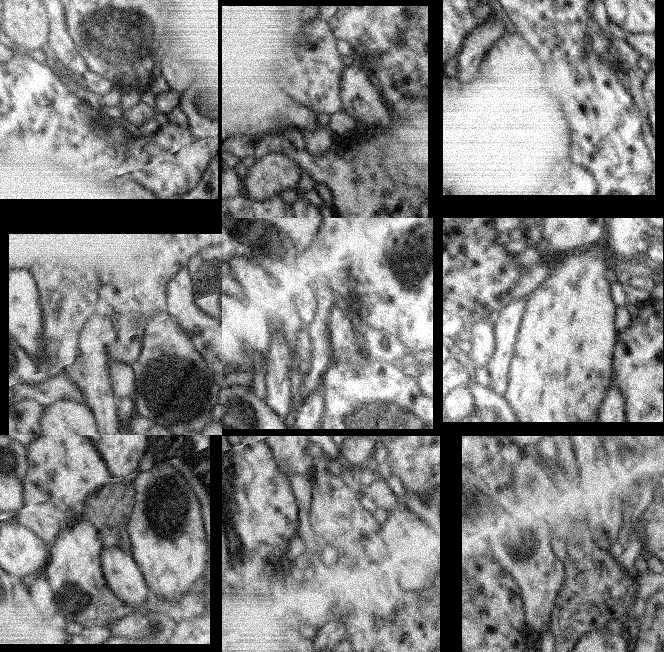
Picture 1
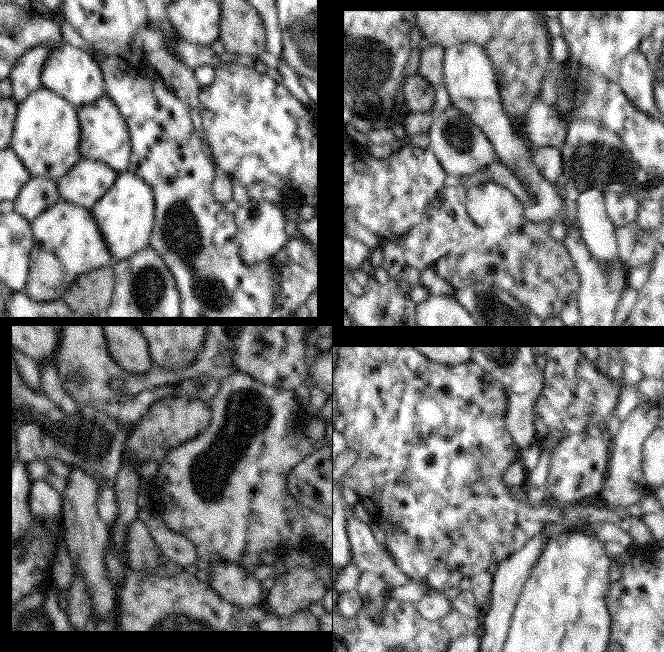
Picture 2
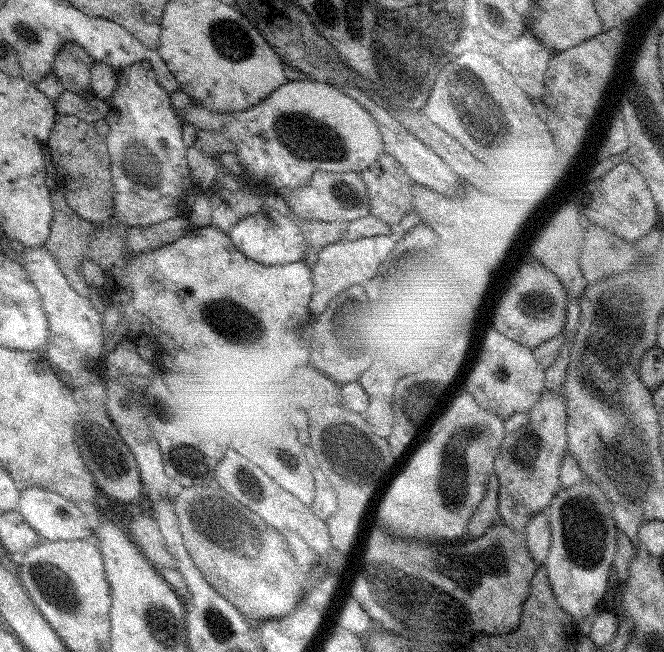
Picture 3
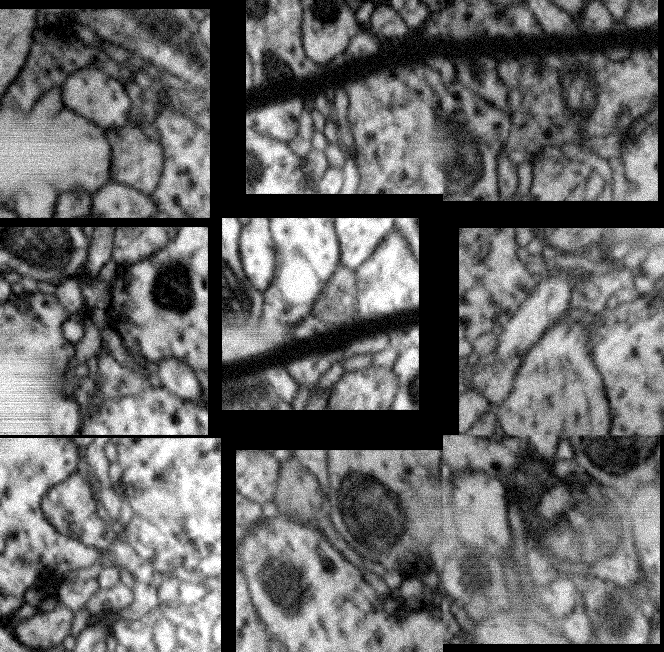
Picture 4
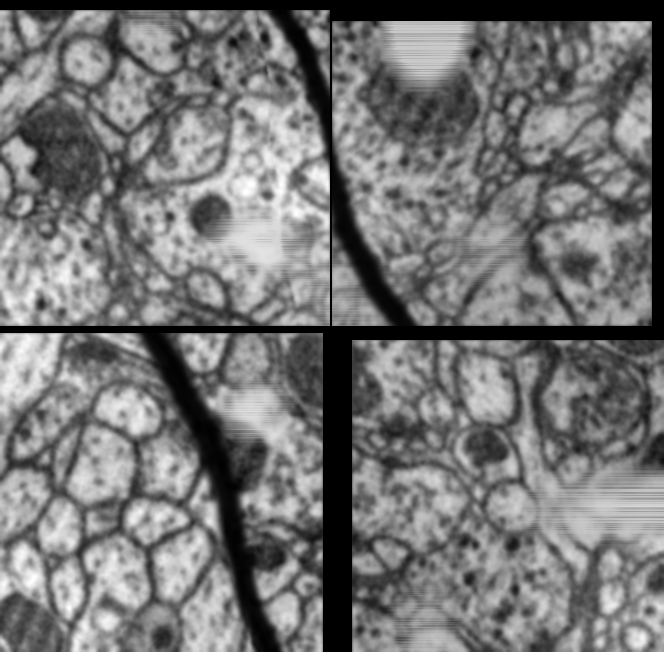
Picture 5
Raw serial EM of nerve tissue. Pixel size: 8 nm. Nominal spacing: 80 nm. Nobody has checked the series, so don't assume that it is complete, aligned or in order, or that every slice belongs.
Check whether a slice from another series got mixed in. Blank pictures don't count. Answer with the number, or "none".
3

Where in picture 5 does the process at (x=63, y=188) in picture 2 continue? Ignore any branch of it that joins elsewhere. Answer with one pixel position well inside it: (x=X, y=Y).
(x=149, y=519)

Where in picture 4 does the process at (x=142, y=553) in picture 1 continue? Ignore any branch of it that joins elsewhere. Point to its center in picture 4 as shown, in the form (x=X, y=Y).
(x=390, y=288)

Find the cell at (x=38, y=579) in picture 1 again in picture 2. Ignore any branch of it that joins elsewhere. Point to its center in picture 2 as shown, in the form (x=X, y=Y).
(x=51, y=384)

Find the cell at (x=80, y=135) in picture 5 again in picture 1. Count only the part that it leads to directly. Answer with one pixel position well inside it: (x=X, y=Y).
(x=229, y=230)

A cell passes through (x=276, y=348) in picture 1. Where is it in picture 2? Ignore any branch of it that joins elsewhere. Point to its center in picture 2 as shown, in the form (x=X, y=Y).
(x=80, y=607)

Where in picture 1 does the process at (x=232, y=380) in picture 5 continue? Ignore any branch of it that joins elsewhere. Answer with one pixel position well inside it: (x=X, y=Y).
(x=26, y=21)

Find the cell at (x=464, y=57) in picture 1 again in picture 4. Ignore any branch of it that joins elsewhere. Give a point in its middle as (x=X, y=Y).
(x=47, y=108)

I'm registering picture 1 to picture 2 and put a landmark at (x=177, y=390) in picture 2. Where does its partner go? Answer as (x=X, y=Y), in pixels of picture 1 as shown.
(x=138, y=629)

